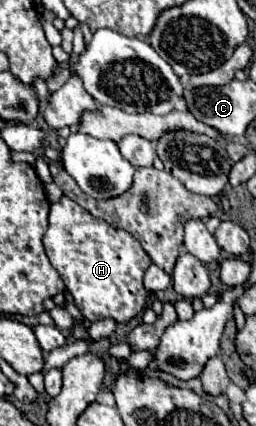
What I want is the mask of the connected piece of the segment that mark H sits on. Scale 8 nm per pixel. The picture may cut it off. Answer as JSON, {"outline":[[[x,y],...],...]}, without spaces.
{"outline":[[[64,195],[58,203],[50,205],[44,249],[84,319],[112,317],[118,323],[126,323],[144,311],[150,293],[144,289],[142,277],[152,261],[130,233],[92,217]]]}

